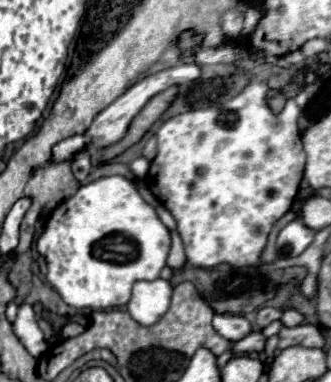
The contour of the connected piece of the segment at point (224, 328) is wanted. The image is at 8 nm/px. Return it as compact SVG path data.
M215 314L213 328L219 336L233 342L245 338L253 330L253 326L243 316L231 316L231 314Z

